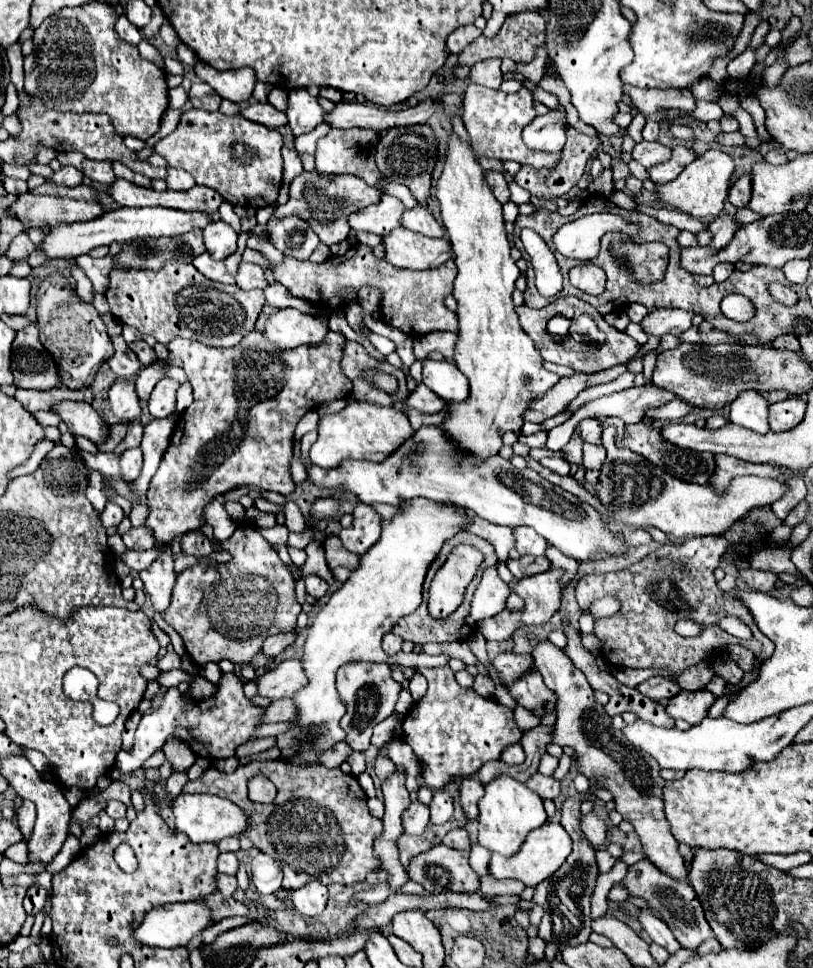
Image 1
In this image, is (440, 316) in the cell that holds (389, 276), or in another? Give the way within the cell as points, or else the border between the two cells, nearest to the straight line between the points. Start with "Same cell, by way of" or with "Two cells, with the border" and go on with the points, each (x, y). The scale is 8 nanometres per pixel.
Same cell, by way of (415, 299)

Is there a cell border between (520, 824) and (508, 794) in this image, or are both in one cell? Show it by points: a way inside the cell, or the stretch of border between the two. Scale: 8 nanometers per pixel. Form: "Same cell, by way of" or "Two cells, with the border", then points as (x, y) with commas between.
Same cell, by way of (513, 809)

